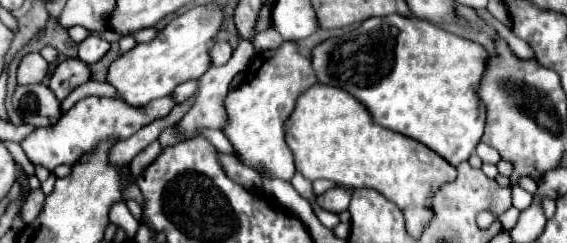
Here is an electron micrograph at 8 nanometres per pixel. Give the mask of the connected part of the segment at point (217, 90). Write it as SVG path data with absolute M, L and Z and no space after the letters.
M242 40L242 42L236 46L232 58L230 58L224 66L210 66L210 68L206 70L206 74L204 74L204 76L200 78L200 82L198 82L198 84L200 84L200 94L198 94L194 106L184 114L184 118L182 118L180 124L178 124L178 128L182 128L182 134L192 136L192 134L194 134L196 130L200 130L200 128L222 128L222 124L226 122L226 112L224 112L224 108L222 108L222 100L224 100L224 96L228 94L228 86L230 86L232 78L234 78L240 70L246 70L246 68L250 66L254 54L256 54L254 46L252 46L250 42L246 42L246 40Z

